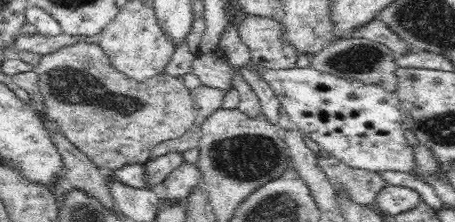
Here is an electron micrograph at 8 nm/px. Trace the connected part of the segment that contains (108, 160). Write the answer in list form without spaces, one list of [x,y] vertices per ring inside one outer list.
[[[97,41],[70,42],[59,50],[41,56],[39,65],[32,70],[38,75],[38,93],[42,94],[46,117],[58,124],[66,139],[104,172],[130,164],[145,164],[152,159],[153,147],[180,137],[196,123],[193,99],[181,78],[167,73],[143,82],[129,78],[114,68]]]

